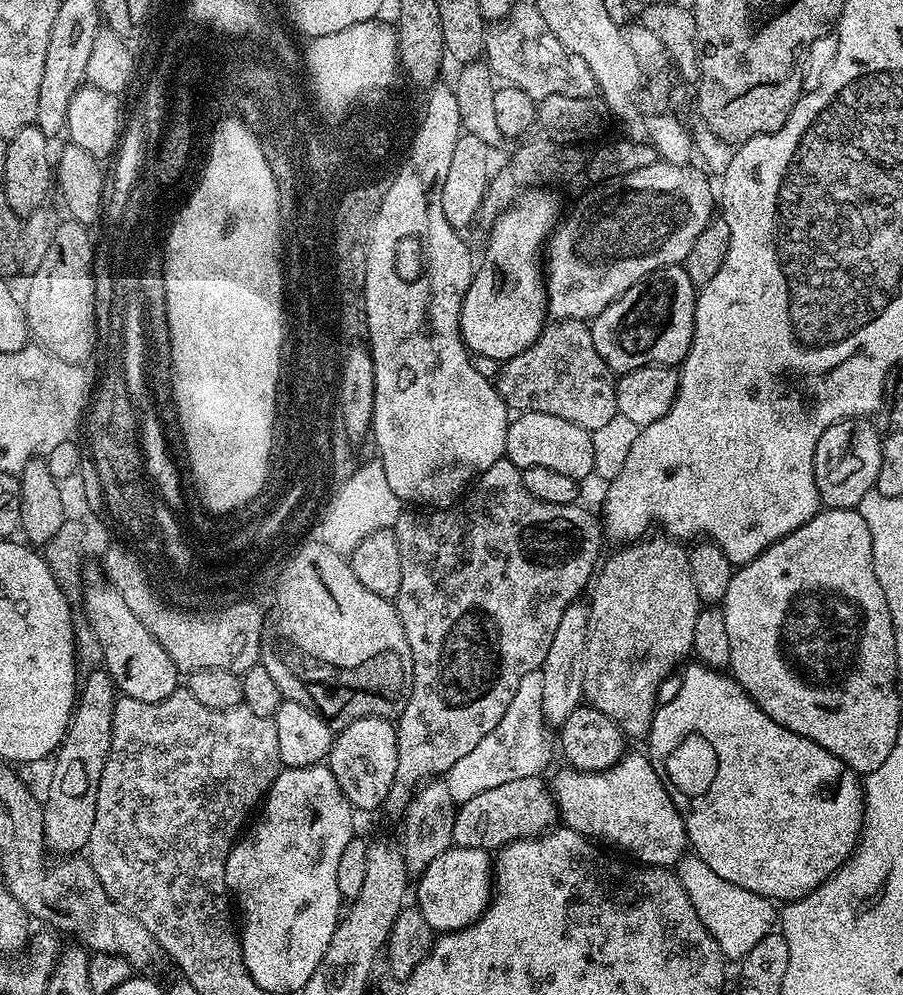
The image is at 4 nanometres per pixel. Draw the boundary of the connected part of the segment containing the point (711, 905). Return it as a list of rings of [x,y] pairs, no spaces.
[[[695,854],[681,857],[674,865],[674,871],[682,882],[682,890],[686,890],[686,898],[690,898],[690,906],[694,906],[694,914],[698,914],[698,922],[706,926],[725,961],[743,960],[758,942],[762,942],[762,938],[773,931],[778,920],[778,908],[773,901],[754,894],[754,890],[742,890],[742,886],[734,886],[734,882],[726,882],[726,878],[718,878],[718,874],[714,874],[714,870]]]

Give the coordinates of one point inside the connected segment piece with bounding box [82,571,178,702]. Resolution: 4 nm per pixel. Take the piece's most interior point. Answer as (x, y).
(134, 659)

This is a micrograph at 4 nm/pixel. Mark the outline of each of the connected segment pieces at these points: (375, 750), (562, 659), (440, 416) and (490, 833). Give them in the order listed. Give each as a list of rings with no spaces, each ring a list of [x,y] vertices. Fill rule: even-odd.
[[[377,716],[358,718],[354,722],[343,725],[335,733],[332,749],[328,751],[326,766],[334,774],[342,794],[352,803],[357,813],[372,812],[383,805],[386,794],[390,794],[390,786],[394,782],[394,770],[398,770],[398,742],[396,741],[396,724]]]
[[[583,603],[569,606],[566,614],[562,614],[562,622],[558,622],[558,630],[554,633],[554,642],[550,642],[550,651],[546,654],[544,665],[538,670],[542,674],[542,714],[545,724],[549,726],[563,724],[576,708],[581,707],[584,700],[587,621],[588,609]]]
[[[426,128],[426,142],[416,142],[411,160],[402,172],[404,182],[396,182],[391,192],[382,198],[377,210],[376,220],[372,224],[372,233],[368,239],[368,257],[366,258],[365,278],[365,310],[369,320],[368,343],[372,356],[374,372],[374,406],[371,423],[371,435],[376,438],[378,458],[382,462],[382,470],[386,470],[386,479],[390,482],[390,490],[408,506],[427,506],[429,509],[450,508],[461,499],[462,493],[479,477],[481,472],[490,470],[494,462],[505,459],[506,430],[510,423],[510,409],[500,397],[495,383],[489,377],[478,374],[471,365],[471,355],[460,333],[460,311],[466,298],[466,290],[474,275],[474,260],[468,253],[468,244],[461,233],[450,222],[446,222],[446,214],[442,214],[442,186],[446,182],[446,173],[450,171],[450,162],[454,154],[440,154],[440,140],[430,140],[430,128]]]
[[[540,776],[514,778],[514,782],[494,786],[494,790],[482,790],[482,794],[459,805],[454,818],[453,845],[457,848],[499,850],[515,840],[543,836],[557,823],[558,809],[552,799],[551,787],[542,781]]]

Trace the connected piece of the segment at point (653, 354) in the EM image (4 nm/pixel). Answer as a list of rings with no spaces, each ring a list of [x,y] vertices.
[[[671,264],[668,268],[652,273],[644,280],[640,280],[626,294],[622,294],[602,314],[598,314],[591,321],[590,327],[594,338],[594,350],[602,354],[613,373],[623,374],[632,372],[635,368],[650,366],[651,364],[667,364],[679,366],[688,357],[694,334],[694,314],[696,313],[696,298],[698,288],[692,284],[690,275],[679,264]]]

